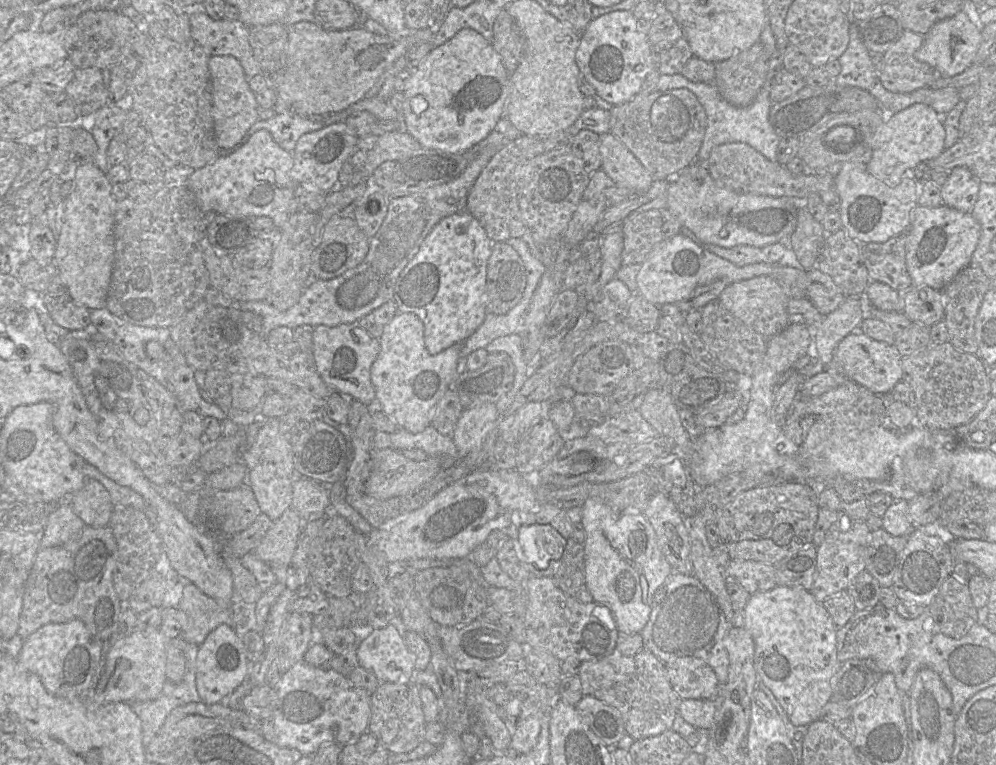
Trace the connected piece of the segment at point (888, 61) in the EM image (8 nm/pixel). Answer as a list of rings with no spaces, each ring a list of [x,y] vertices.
[[[904,30],[899,40],[891,46],[884,54],[884,64],[879,72],[882,85],[894,93],[907,93],[919,88],[930,87],[940,77],[938,71],[925,62],[915,58],[915,52],[924,41],[924,35],[910,30]]]

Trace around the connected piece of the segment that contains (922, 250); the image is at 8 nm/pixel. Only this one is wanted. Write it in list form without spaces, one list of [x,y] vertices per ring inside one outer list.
[[[944,204],[938,207],[918,205],[912,212],[906,245],[906,264],[913,287],[930,286],[943,291],[963,268],[970,265],[979,236],[980,225],[971,213]]]

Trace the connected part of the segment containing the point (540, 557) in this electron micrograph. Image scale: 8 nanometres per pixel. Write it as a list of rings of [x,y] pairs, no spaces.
[[[534,514],[516,515],[514,524],[507,528],[518,559],[525,565],[546,570],[552,563],[565,557],[566,539],[551,526],[540,525]]]

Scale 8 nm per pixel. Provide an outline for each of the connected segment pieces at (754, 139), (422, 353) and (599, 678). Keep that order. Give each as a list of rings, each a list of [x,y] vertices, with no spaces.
[[[681,73],[674,75],[660,75],[657,84],[658,91],[679,88],[691,91],[702,104],[706,112],[707,127],[702,145],[698,152],[698,161],[707,162],[714,147],[731,142],[746,143],[770,161],[777,161],[777,148],[781,138],[775,133],[769,121],[769,112],[772,105],[770,99],[771,84],[769,80],[765,80],[764,85],[760,89],[753,103],[746,107],[731,105],[723,98],[713,83],[693,82],[684,77]]]
[[[397,312],[385,325],[379,342],[380,351],[370,368],[375,400],[367,405],[369,413],[382,410],[400,428],[422,432],[431,424],[434,408],[458,375],[461,345],[454,344],[438,354],[430,354],[424,344],[424,325],[411,312]]]
[[[615,648],[600,661],[582,662],[578,675],[583,696],[594,696],[616,708],[622,715],[626,734],[634,740],[656,736],[672,728],[681,698],[669,682],[665,664],[646,648],[632,656],[624,656]]]

